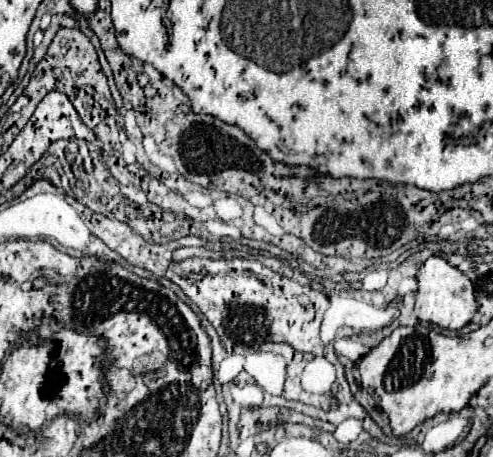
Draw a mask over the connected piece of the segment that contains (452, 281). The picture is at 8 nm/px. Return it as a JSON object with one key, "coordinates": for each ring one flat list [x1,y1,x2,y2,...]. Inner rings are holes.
{"coordinates":[[439,256,427,258,417,272,417,282,419,282,419,290,417,290,415,314,421,322,431,322,437,324,439,328,449,328,449,330,461,330,473,320,477,312,473,284,461,270,451,266,447,260]]}

